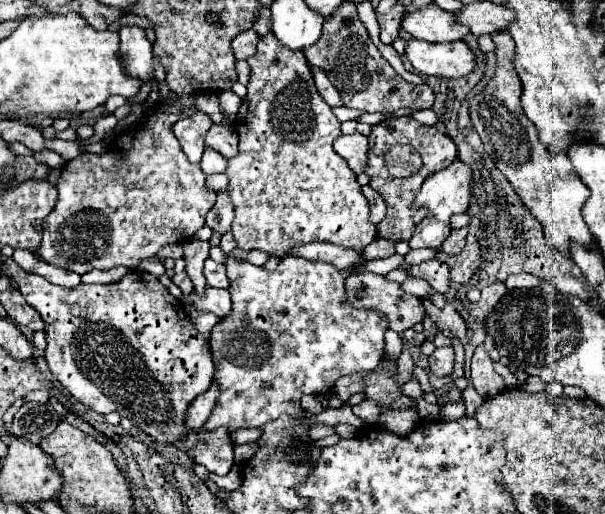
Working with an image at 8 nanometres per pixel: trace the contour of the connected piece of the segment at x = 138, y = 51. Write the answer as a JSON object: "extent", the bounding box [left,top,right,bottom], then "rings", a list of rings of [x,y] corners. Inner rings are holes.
{"extent":[121,26,153,82],"rings":[[[121,26],[121,58],[129,74],[149,82],[153,76],[153,54],[147,34],[139,26]]]}

